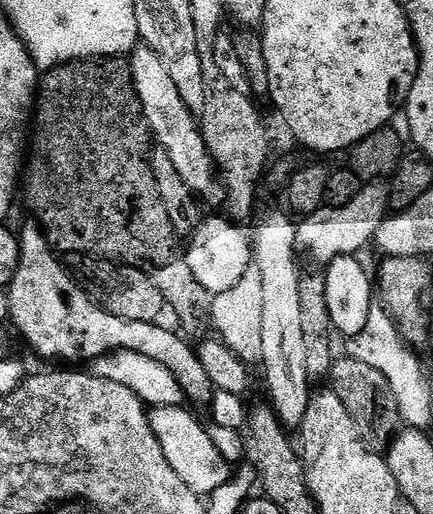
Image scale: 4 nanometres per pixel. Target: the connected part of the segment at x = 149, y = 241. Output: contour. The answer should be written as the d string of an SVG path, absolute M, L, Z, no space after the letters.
M125 56L121 57L86 57L83 61L69 61L54 69L47 69L41 74L36 94L36 104L32 110L32 136L28 141L28 156L24 161L24 189L26 185L26 205L34 212L36 222L46 240L59 254L69 255L83 253L85 257L101 257L103 261L117 261L120 265L131 265L144 271L160 287L169 312L174 312L182 320L185 332L191 338L202 339L208 333L208 318L212 295L200 283L196 283L196 275L192 275L192 267L188 267L186 254L180 248L179 238L172 227L172 219L168 219L168 210L164 208L164 199L160 199L160 191L156 187L154 168L150 162L152 156L152 134L150 124L144 115L144 107L140 103L140 95L134 86L130 74L130 63Z

